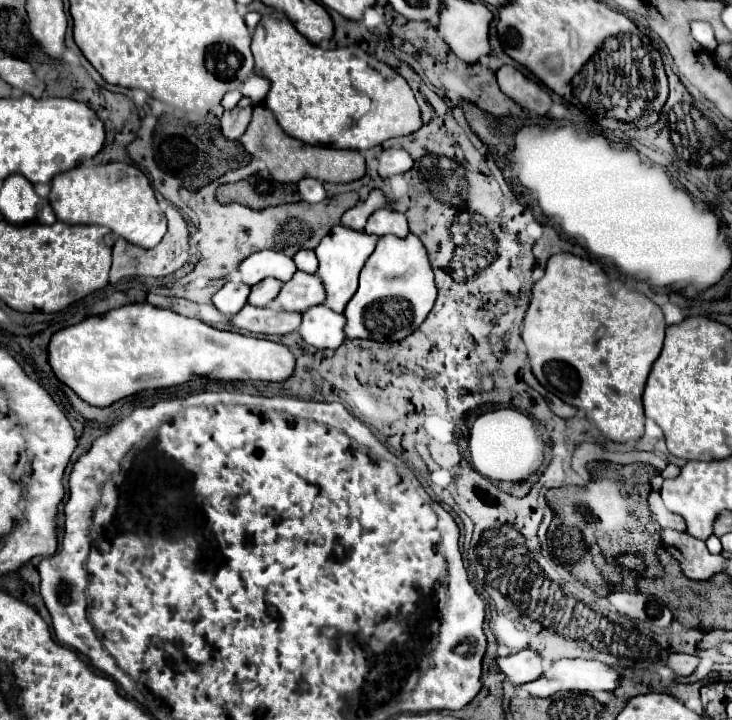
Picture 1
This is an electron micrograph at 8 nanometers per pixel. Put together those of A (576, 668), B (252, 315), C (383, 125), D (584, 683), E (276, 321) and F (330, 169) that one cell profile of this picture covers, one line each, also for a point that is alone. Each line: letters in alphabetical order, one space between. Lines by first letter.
A D
B E
C
F

